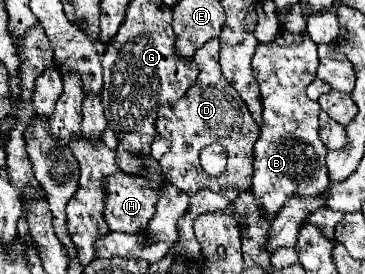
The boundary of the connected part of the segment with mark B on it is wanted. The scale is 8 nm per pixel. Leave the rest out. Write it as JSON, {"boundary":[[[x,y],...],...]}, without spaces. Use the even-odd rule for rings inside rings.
{"boundary":[[[282,33],[274,43],[258,45],[252,69],[264,105],[264,125],[260,127],[260,139],[254,145],[252,193],[262,217],[272,221],[288,197],[320,195],[330,183],[328,169],[324,165],[328,149],[324,149],[318,135],[320,105],[310,101],[306,95],[306,87],[314,81],[318,69],[316,43],[312,43],[308,33]]]}

